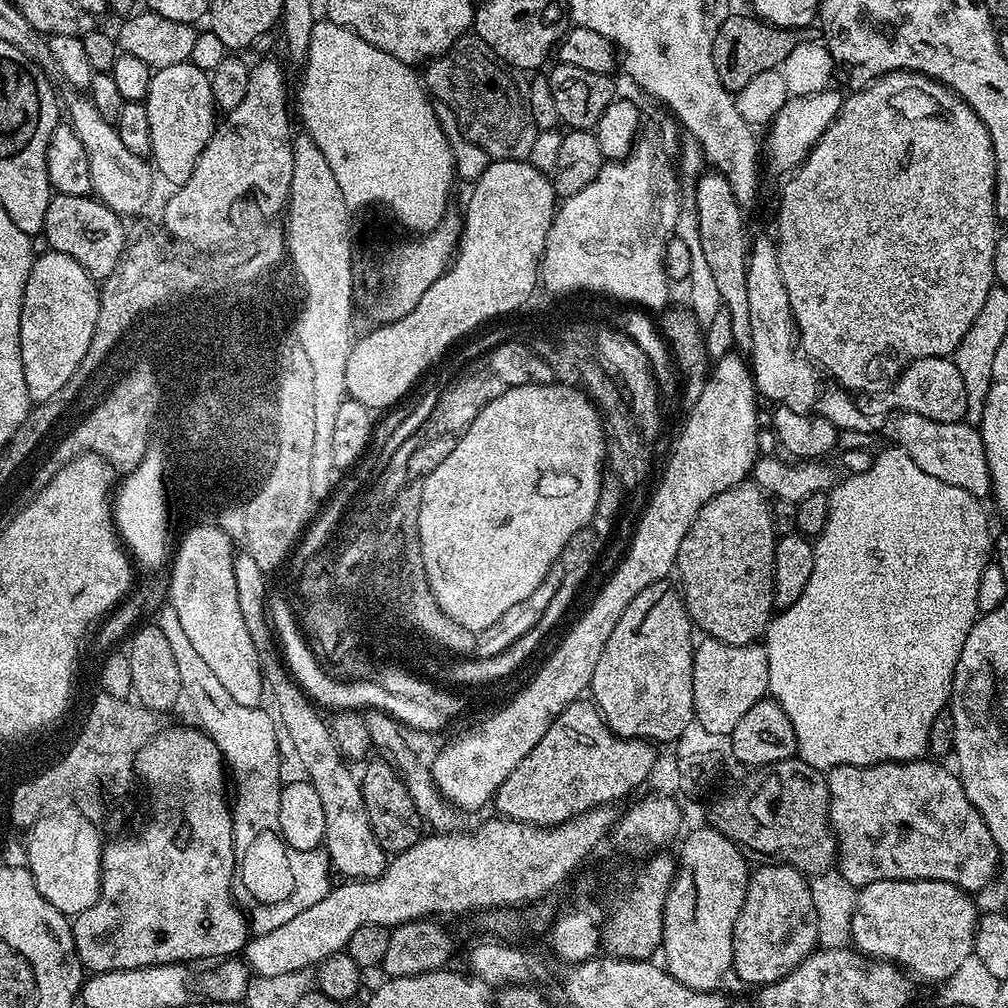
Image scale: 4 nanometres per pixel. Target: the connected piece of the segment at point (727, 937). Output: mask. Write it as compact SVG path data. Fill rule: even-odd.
M703 827L683 837L676 877L664 903L660 943L663 967L674 979L699 992L711 992L732 967L734 922L746 898L750 867L745 853L730 838L714 827Z

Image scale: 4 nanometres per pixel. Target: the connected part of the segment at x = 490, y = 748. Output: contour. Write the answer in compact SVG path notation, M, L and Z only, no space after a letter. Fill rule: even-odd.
M733 354L734 356L724 356L716 364L716 369L707 373L706 379L703 381L704 389L702 390L701 397L696 402L690 405L687 409L688 417L684 420L684 429L680 432L680 437L676 440L676 445L672 448L672 454L668 458L668 465L664 468L664 473L660 476L660 481L656 484L656 489L652 492L652 497L648 500L648 505L644 508L644 513L640 516L640 521L636 524L636 533L632 536L632 541L628 544L628 553L620 560L620 565L612 572L612 577L605 582L600 588L600 593L592 600L592 605L577 618L572 624L572 629L565 634L560 640L560 645L553 650L548 656L548 661L541 666L536 672L536 677L529 682L528 688L524 688L512 701L509 702L505 708L497 710L493 716L485 718L481 724L473 726L469 732L461 734L457 740L449 739L441 753L438 754L434 760L433 766L433 780L436 783L437 790L440 792L441 797L451 804L453 808L463 810L465 813L476 812L484 803L491 801L498 789L502 786L502 782L506 782L506 778L514 770L514 766L518 766L518 762L522 762L522 758L526 758L526 754L530 754L530 750L534 750L534 746L538 746L538 742L546 734L548 727L555 722L557 716L564 711L568 705L574 701L581 699L589 691L592 679L594 678L594 666L598 666L598 658L602 658L602 650L606 646L606 641L609 640L610 634L614 634L614 626L618 626L618 618L622 618L622 610L626 610L626 606L630 606L630 602L634 602L634 598L638 598L638 594L642 594L642 590L646 590L646 586L650 586L659 580L668 580L673 575L676 559L678 558L678 546L682 546L682 538L686 538L686 530L690 530L690 526L694 522L694 518L698 518L698 510L702 510L702 506L706 506L706 502L710 502L710 498L714 498L718 494L722 494L722 490L730 490L735 484L745 483L751 477L752 470L756 466L758 453L760 448L760 436L756 433L756 400L758 401L758 393L756 384L753 380L753 373L749 361L743 355Z

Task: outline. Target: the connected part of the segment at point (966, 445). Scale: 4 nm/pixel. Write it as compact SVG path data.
M896 412L890 420L890 432L896 435L895 443L911 458L914 466L918 466L918 470L926 470L930 478L958 486L977 498L991 493L992 479L979 427L968 422L934 422L930 418L922 418L922 414Z

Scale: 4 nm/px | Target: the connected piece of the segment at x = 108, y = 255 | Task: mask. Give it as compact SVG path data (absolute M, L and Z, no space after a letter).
M56 194L46 210L42 236L48 239L47 247L51 251L70 254L70 258L90 273L93 280L103 282L119 265L125 252L124 224L120 215L97 200L95 195Z

